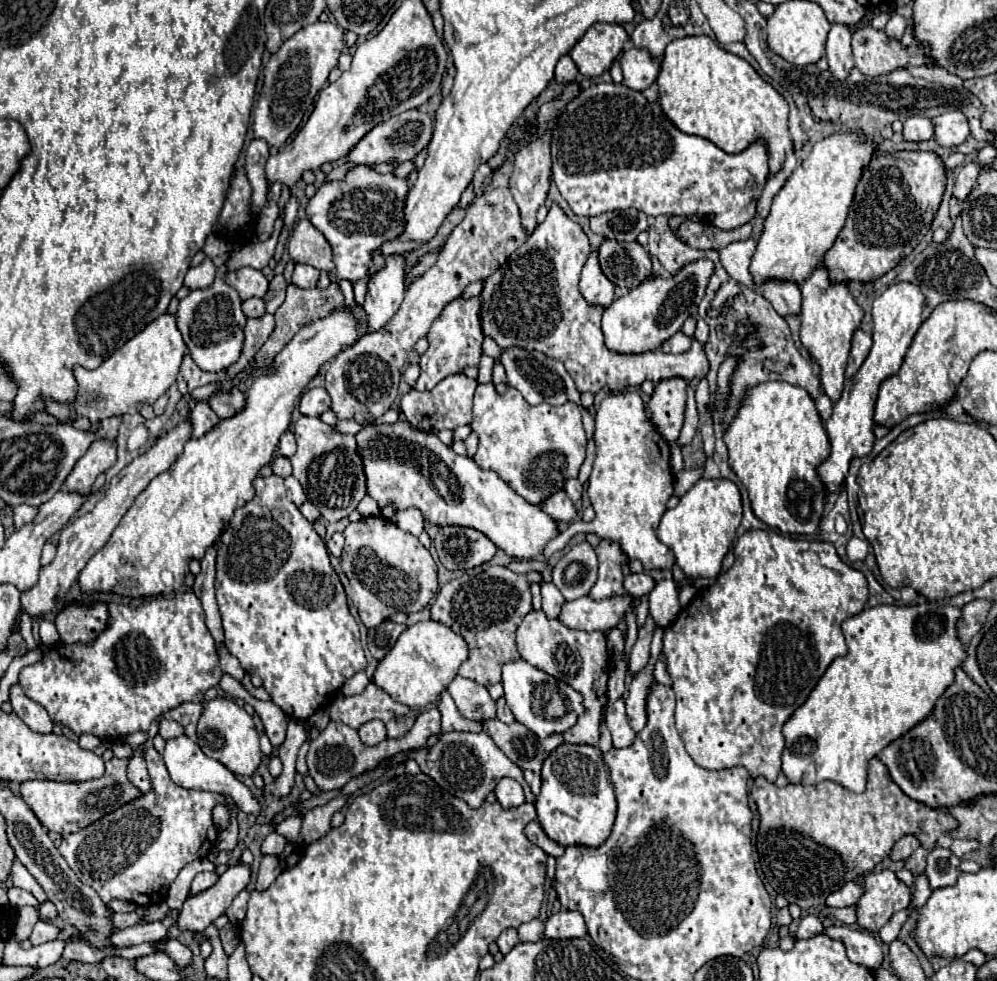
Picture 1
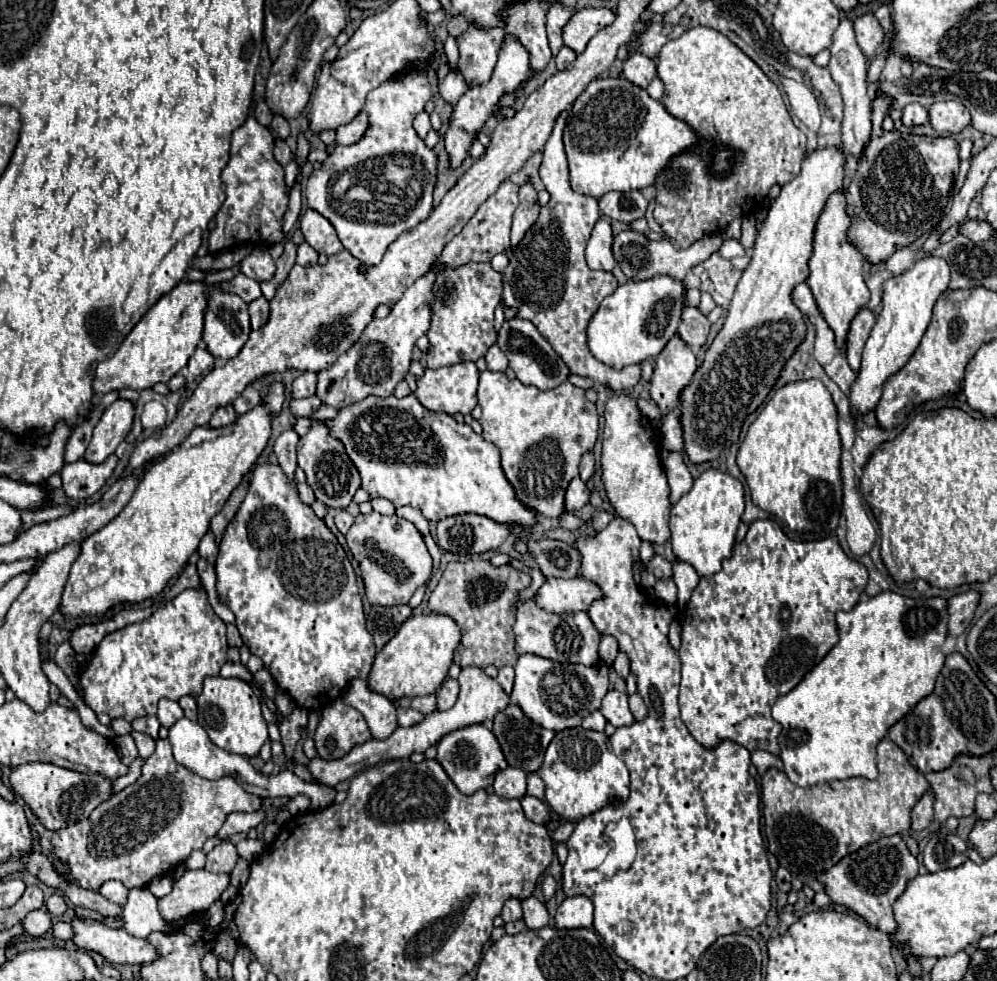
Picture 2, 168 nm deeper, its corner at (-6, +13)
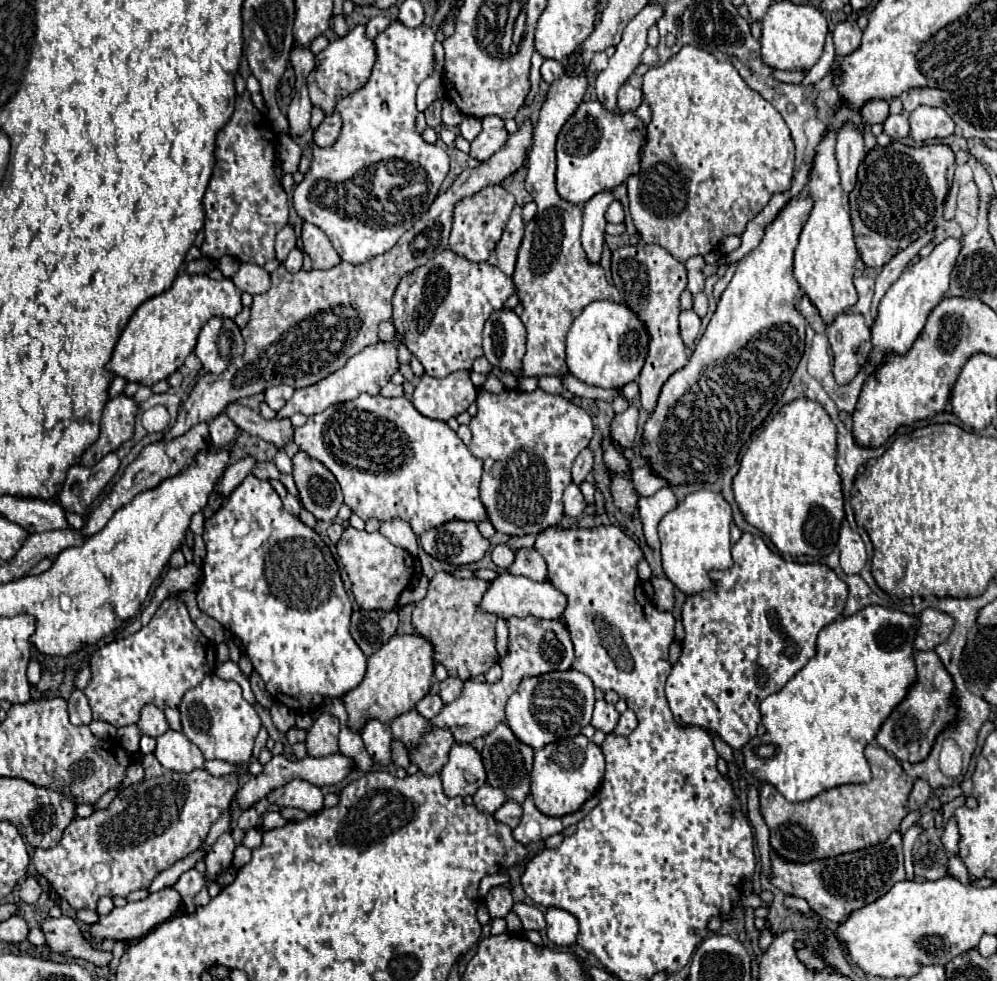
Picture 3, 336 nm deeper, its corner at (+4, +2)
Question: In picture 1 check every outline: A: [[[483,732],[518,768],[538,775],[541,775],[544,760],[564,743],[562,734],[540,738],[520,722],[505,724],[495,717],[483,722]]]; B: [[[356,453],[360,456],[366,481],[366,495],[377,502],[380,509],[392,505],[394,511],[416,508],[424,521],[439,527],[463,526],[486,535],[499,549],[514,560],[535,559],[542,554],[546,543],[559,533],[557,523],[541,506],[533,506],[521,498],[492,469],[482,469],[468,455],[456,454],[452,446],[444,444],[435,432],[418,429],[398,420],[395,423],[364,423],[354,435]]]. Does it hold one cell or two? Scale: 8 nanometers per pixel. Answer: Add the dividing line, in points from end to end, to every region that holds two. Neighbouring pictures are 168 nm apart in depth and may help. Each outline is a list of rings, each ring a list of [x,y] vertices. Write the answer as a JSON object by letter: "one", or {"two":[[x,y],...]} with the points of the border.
{"A":"one","B":"one"}

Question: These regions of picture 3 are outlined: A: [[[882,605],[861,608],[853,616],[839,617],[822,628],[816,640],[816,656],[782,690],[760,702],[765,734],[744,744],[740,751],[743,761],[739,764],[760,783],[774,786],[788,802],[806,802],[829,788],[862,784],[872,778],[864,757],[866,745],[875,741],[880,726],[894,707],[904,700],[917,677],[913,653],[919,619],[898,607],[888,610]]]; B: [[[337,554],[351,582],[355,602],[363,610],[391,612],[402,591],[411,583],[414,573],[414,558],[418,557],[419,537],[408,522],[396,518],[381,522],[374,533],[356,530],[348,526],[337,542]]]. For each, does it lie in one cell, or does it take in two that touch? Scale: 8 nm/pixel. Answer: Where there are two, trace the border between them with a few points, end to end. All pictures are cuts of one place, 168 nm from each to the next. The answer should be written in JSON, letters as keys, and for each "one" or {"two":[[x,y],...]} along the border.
{"A":"one","B":{"two":[[378,531],[394,544],[402,547],[413,558]]}}

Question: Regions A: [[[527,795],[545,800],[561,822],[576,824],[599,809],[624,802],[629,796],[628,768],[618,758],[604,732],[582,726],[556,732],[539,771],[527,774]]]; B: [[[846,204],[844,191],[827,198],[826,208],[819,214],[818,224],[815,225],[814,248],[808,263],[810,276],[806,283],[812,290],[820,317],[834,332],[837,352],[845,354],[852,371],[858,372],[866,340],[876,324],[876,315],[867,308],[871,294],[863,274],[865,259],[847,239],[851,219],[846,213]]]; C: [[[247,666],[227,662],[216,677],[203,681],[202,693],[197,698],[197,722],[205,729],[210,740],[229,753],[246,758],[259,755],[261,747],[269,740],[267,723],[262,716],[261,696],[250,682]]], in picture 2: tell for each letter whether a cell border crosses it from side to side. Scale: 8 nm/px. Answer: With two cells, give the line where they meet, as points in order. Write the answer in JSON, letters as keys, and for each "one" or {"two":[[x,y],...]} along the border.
{"A":{"two":[[537,771],[544,786],[545,799]]},"B":{"two":[[866,307],[864,306],[853,317],[849,325],[845,341],[845,353]]},"C":{"two":[[219,676],[238,677],[249,681]]}}

